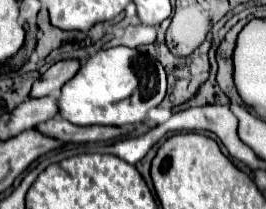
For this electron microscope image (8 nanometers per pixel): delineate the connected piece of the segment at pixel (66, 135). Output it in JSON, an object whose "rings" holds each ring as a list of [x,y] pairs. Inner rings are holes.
{"rings":[[[51,118],[43,124],[37,124],[35,130],[39,130],[43,136],[55,138],[59,142],[99,142],[99,140],[111,140],[121,134],[119,128],[113,126],[75,126],[63,118]]]}

